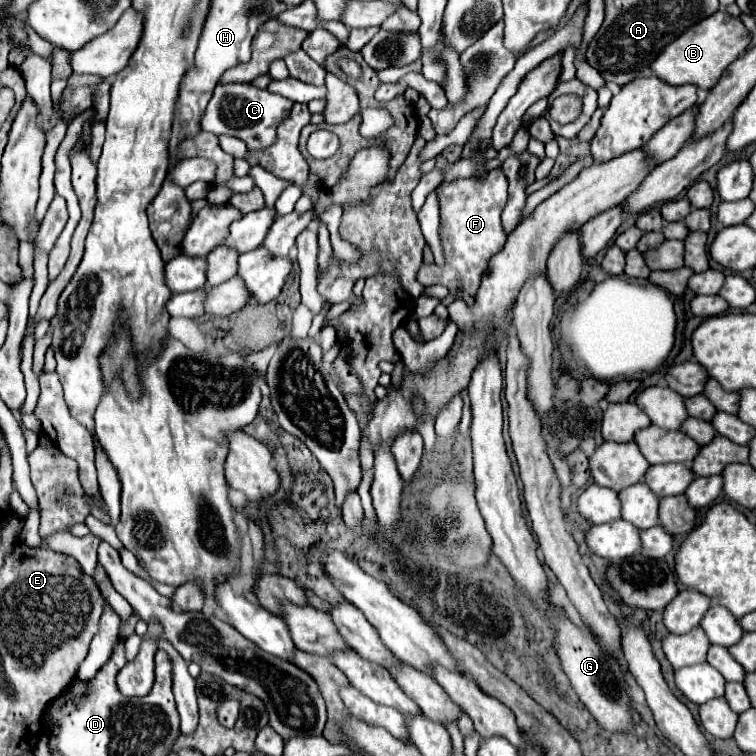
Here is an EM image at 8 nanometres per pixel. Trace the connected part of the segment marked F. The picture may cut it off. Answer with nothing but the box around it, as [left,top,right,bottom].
[416,169,508,295]

